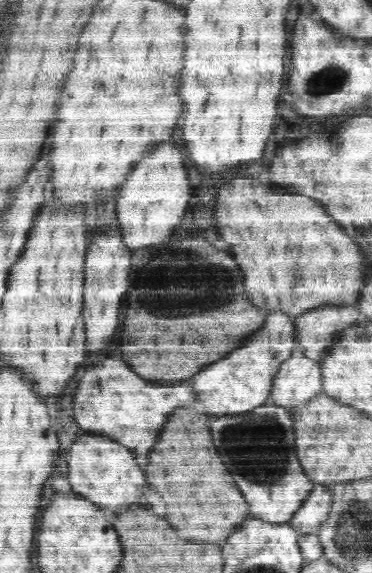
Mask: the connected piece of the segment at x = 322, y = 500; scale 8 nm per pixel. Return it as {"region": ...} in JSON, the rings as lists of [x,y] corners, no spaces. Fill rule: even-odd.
{"region":[[[316,485],[311,496],[304,501],[290,523],[300,535],[318,533],[320,526],[331,519],[334,501],[335,497],[332,495],[332,491]]]}

